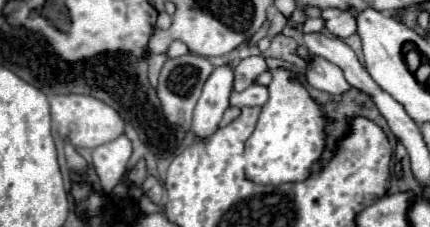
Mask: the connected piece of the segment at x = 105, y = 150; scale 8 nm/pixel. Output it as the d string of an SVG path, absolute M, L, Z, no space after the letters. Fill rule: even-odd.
M125 134L93 150L93 168L101 180L103 190L111 190L119 182L119 176L123 176L129 158L131 158L131 142Z

